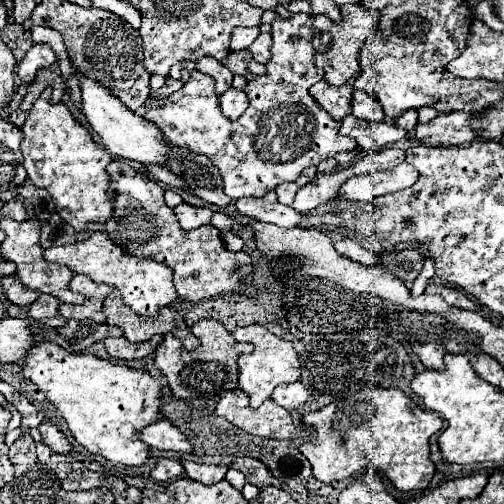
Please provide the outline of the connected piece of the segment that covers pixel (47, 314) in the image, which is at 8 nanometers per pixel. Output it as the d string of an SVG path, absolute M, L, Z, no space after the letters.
M41 294L39 300L29 306L29 316L39 320L45 326L61 328L67 320L59 314L59 304L61 304L59 298L55 298L51 294Z

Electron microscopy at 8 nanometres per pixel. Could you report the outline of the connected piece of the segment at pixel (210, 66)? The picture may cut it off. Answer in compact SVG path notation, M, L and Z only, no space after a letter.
M201 58L201 60L197 60L197 66L195 68L215 80L217 94L223 94L231 86L233 74L219 60L215 60L215 58Z

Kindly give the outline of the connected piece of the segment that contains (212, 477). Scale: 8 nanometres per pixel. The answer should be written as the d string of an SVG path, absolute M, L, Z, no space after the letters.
M181 462L187 476L201 482L201 484L217 484L225 478L227 470L225 466L205 466L205 464L197 464L197 462Z

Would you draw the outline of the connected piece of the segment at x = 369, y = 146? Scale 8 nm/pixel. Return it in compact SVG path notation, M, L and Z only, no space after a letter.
M345 116L341 120L341 134L351 136L357 146L367 152L377 152L393 142L399 142L401 138L407 136L407 132L393 122L367 122L367 120L357 120L355 116Z

